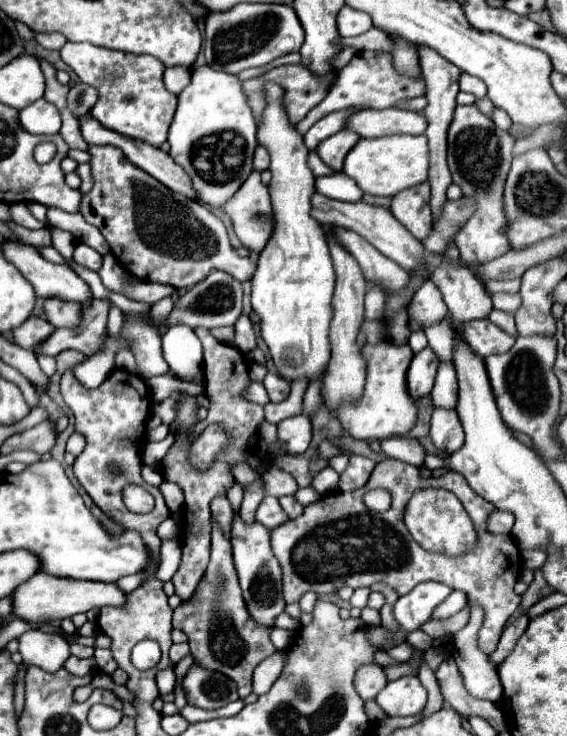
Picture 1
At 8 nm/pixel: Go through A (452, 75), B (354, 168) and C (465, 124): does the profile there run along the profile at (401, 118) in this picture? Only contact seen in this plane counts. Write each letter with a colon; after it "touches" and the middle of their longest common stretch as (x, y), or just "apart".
A: touches (426, 122)
B: touches (393, 134)
C: apart

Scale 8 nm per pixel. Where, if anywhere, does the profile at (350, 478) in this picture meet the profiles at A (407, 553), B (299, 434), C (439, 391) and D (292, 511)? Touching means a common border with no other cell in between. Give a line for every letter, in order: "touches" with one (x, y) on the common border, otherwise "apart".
A: touches (361, 486)
B: apart
C: apart
D: apart

